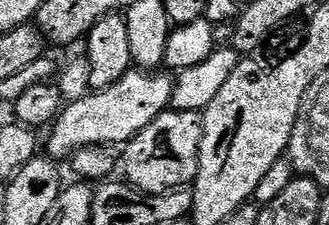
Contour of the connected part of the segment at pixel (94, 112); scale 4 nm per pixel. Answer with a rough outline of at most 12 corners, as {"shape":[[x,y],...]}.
{"shape":[[133,68],[68,103],[48,157],[129,143],[170,109],[168,73]]}

